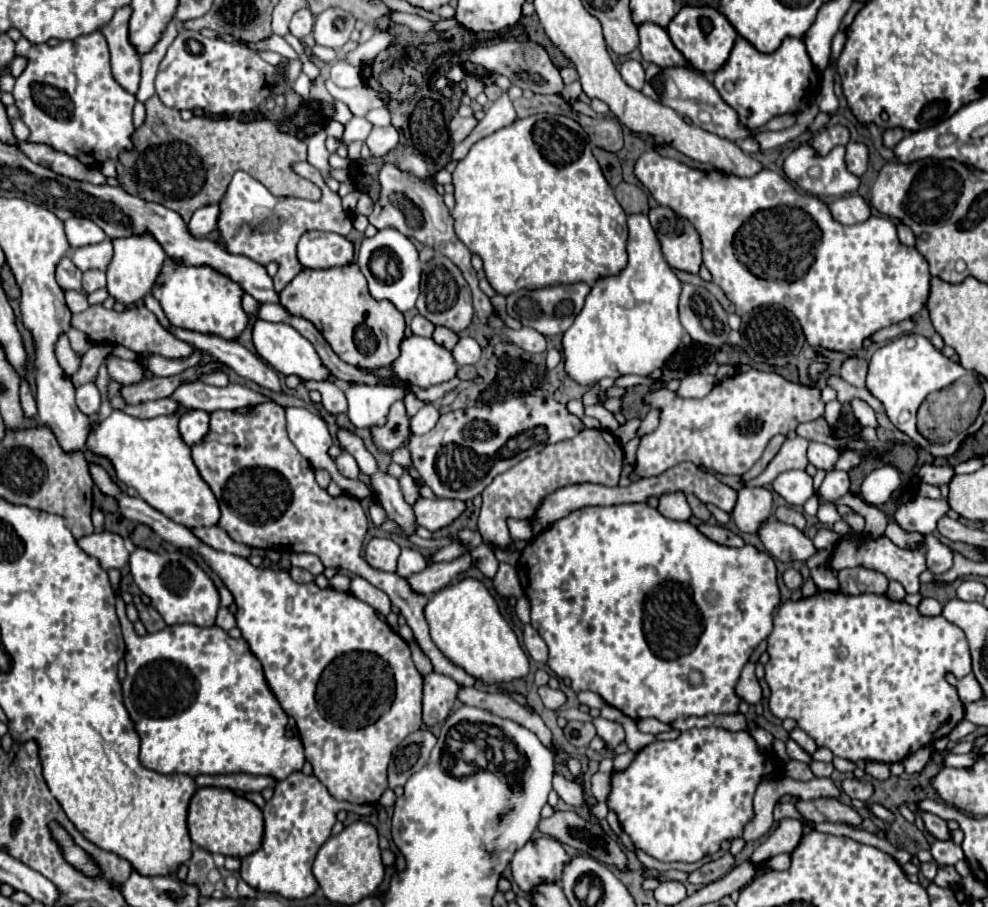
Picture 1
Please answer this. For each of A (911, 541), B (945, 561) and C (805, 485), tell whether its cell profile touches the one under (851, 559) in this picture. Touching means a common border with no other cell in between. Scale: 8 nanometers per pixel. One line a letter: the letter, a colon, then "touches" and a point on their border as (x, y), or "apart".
A: touches (899, 545)
B: touches (926, 561)
C: apart

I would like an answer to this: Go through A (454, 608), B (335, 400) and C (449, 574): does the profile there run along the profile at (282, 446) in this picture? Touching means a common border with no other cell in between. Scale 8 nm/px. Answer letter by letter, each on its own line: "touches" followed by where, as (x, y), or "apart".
A: touches (439, 649)
B: apart
C: touches (415, 589)

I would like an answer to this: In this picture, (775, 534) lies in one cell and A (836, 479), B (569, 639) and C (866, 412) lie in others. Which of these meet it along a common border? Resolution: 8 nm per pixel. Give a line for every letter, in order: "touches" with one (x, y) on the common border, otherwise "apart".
A: apart
B: touches (770, 555)
C: apart

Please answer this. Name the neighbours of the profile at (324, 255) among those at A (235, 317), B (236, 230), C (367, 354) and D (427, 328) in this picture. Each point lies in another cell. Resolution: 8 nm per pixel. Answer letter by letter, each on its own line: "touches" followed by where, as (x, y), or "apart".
A: apart
B: touches (312, 230)
C: touches (327, 267)
D: apart

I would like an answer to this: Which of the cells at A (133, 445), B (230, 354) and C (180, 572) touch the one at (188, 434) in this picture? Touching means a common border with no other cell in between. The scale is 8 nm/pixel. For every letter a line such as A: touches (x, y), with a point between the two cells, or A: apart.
A: touches (179, 433)
B: apart
C: apart

